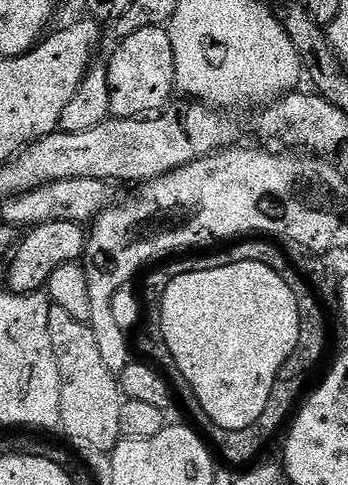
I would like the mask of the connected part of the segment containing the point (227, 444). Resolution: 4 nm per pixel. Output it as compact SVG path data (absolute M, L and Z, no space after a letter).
M286 365L282 368L280 376L274 381L274 389L270 393L270 401L266 401L266 409L262 409L262 417L258 417L258 421L254 421L254 425L246 425L246 429L238 429L237 431L222 429L218 426L218 424L216 424L206 413L206 409L202 409L202 405L198 401L198 397L192 391L192 388L187 385L181 386L180 399L184 402L185 409L192 414L193 421L191 420L191 422L195 424L205 436L207 436L210 440L211 446L215 448L218 455L218 450L220 450L220 455L226 462L233 463L234 466L240 467L236 469L244 469L249 465L255 464L257 460L261 458L259 455L263 453L264 446L275 437L276 430L278 430L280 426L283 428L286 420L293 414L294 408L297 406L298 400L301 398L300 390L304 387L303 381L300 380L304 375L304 371L300 367L292 366L293 365Z

